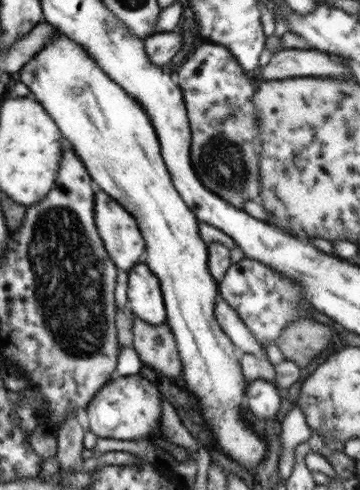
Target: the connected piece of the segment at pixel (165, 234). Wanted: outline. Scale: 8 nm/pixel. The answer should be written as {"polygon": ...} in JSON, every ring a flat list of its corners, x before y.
{"polygon":[[58,32,50,42,42,46,42,49,36,52,19,72,20,81,29,87,37,101,43,105,43,109,63,134,66,144,85,165,92,181,135,217,146,242,142,262,158,276,160,282,167,316,165,323,175,337,178,355,183,364,181,377,197,399,201,414,207,424,212,426,211,430,223,452,247,472,253,472,267,454,267,443,241,417,241,401,243,393,246,393,246,380,240,362,235,357,234,344,215,318,218,282,207,266,209,245,199,235,198,218,173,186,169,171,161,157,157,132,153,129,149,115,145,113,140,102,137,102,131,94,127,94,97,66,83,46,73,42,73,39,62,32]]}

